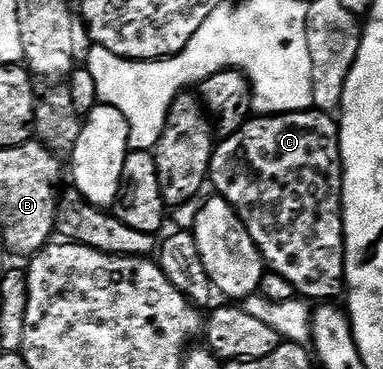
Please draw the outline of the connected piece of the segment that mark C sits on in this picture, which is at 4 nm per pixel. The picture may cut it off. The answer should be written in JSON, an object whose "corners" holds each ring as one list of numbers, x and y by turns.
{"corners":[[309,110,307,112,279,112,276,116,253,115,247,119,244,125,237,130,232,137,223,137,213,147,212,161,208,167,208,178,215,195,222,197,226,202,230,202,232,209,238,214,238,218,246,226,250,238,258,246,262,254,265,265,271,271,277,272,290,286,294,286,297,297,305,301,335,301,336,295,341,295,344,284,344,167,340,161,340,126,339,123,329,113]]}

